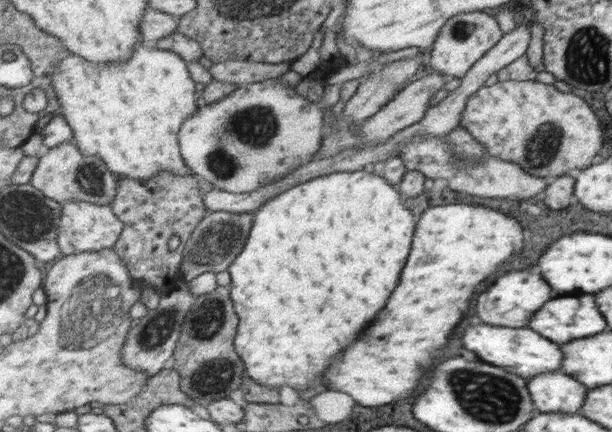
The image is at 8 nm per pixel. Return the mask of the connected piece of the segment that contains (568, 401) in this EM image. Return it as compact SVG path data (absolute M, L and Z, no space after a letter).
M560 369L530 378L528 384L537 412L575 413L584 406L588 394L585 385Z

